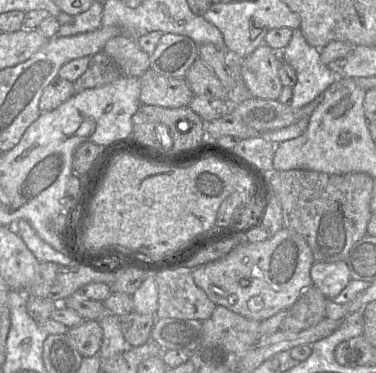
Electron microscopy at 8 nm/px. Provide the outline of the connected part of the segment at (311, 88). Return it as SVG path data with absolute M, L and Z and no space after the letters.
M293 29L292 31L289 44L279 54L296 71L297 81L292 87L293 96L290 107L300 109L323 94L339 77L321 62L320 49L308 44L300 29Z

